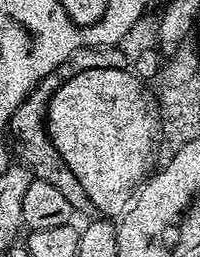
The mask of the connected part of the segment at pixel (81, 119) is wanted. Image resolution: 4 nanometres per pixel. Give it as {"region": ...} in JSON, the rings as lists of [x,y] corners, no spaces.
{"region":[[[130,68],[81,71],[81,75],[73,75],[51,96],[45,110],[45,128],[53,147],[93,201],[97,214],[107,219],[118,219],[127,212],[137,190],[152,172],[151,154],[161,141],[160,106],[157,101],[155,106],[150,91],[131,72]]]}

